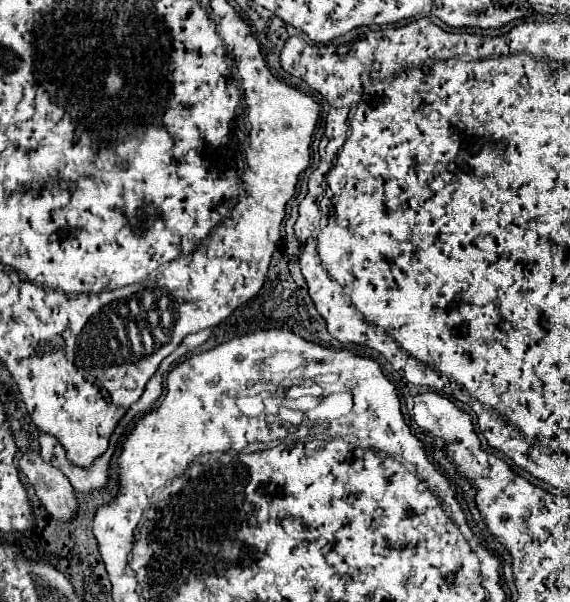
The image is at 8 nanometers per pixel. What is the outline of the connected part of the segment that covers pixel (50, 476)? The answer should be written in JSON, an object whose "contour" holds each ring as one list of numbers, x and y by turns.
{"contour":[[26,451,18,461,20,471,26,475,28,483,34,487,36,497,42,501,46,511,54,519,68,521,76,515,76,497,70,481,62,471,46,465,38,451]]}

